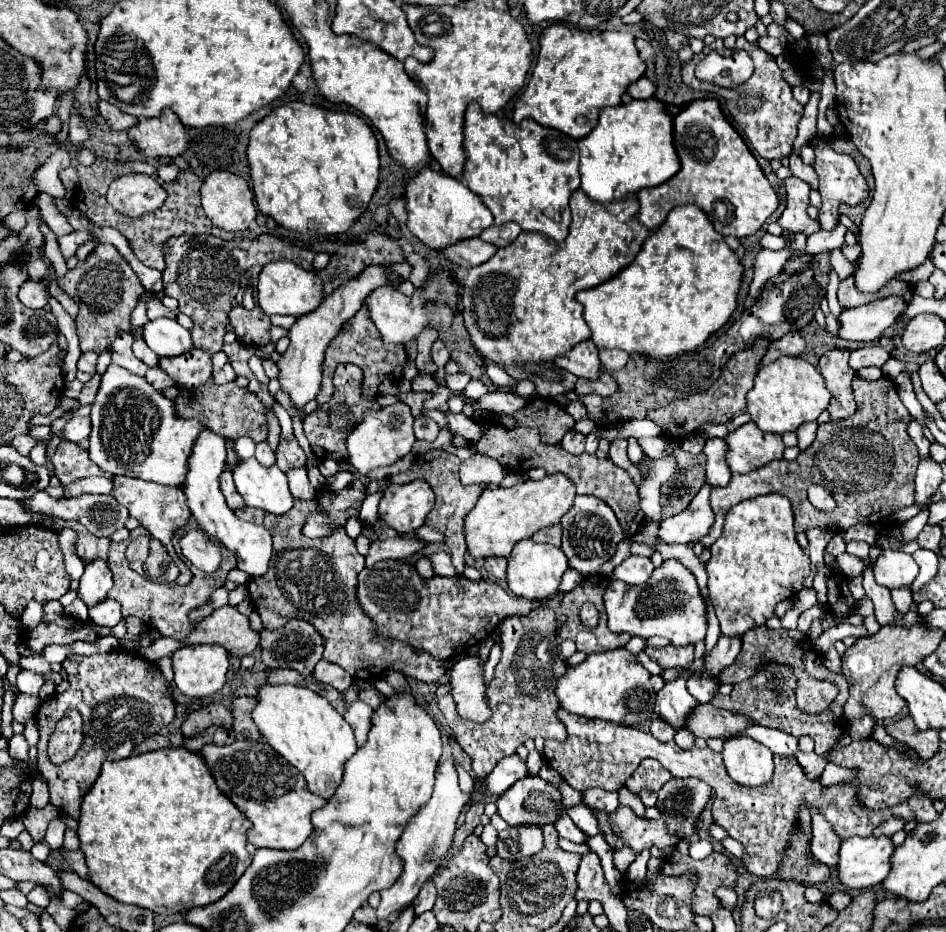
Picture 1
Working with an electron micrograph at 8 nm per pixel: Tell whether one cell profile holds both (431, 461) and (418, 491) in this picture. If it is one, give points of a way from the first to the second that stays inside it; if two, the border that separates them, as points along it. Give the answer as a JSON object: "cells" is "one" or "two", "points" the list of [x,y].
{"cells":"two","points":[[390,483],[403,484],[420,479],[425,480],[425,483],[432,487],[435,494],[435,504],[432,511],[426,516],[425,523]]}

